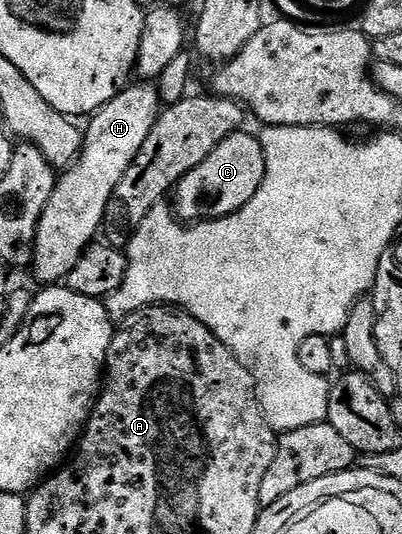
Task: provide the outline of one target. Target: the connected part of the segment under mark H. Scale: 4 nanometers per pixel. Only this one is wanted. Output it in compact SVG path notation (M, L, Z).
M133 82L93 113L89 129L86 127L83 132L81 155L58 175L55 190L39 218L31 272L42 280L42 285L60 285L86 248L98 239L115 186L127 174L127 166L147 142L147 134L151 134L151 126L162 111L156 83Z

